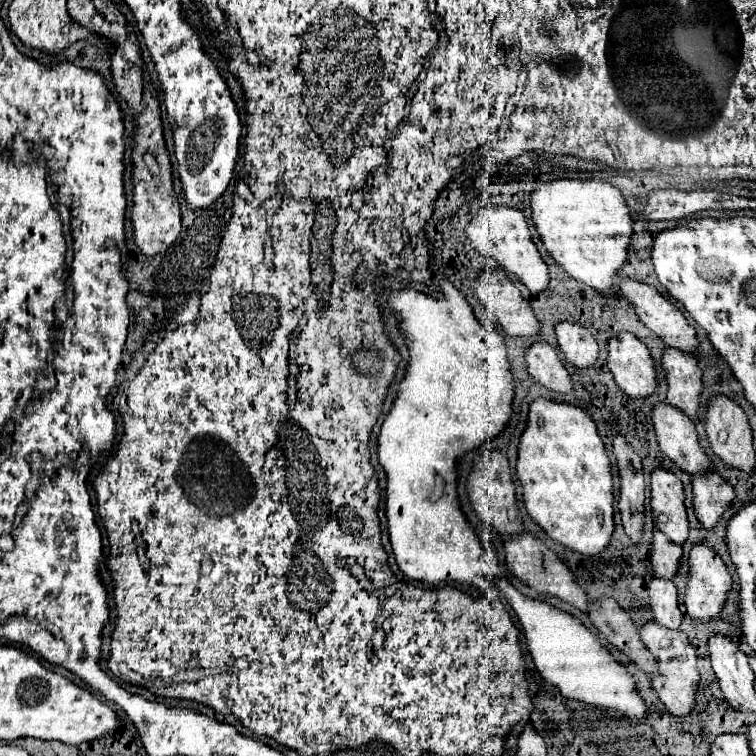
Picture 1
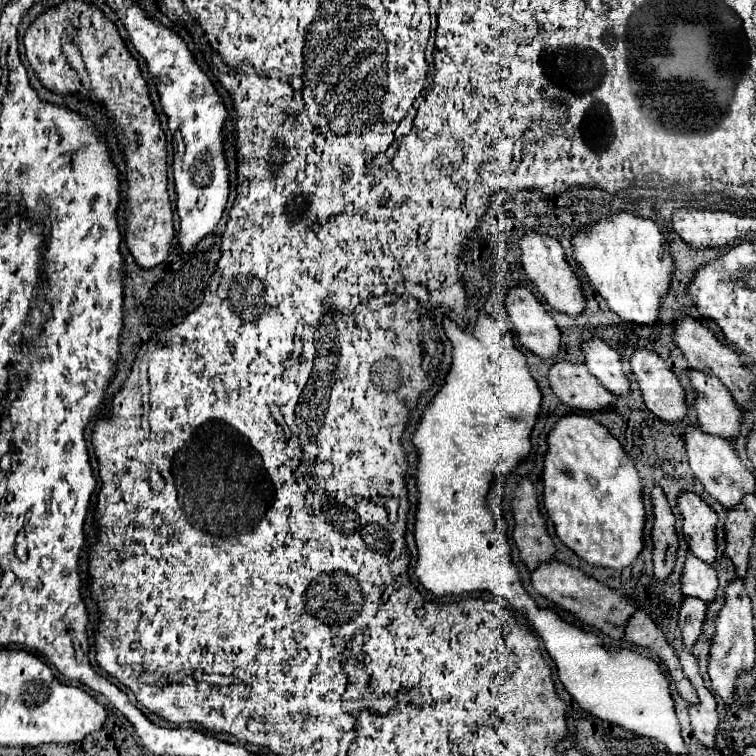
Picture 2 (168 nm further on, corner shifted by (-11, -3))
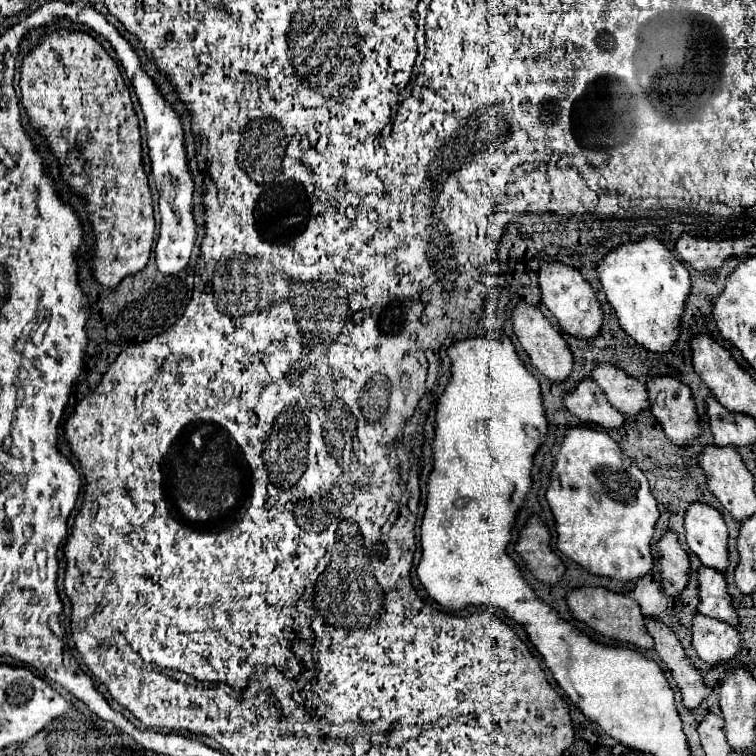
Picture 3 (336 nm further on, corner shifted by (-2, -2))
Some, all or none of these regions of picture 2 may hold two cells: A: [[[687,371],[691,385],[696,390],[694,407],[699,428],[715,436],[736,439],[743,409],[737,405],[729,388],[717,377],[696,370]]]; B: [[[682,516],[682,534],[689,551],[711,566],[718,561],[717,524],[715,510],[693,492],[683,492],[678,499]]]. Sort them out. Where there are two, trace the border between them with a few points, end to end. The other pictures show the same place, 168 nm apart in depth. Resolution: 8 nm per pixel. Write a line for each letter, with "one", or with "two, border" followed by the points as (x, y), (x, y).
A: one
B: one

